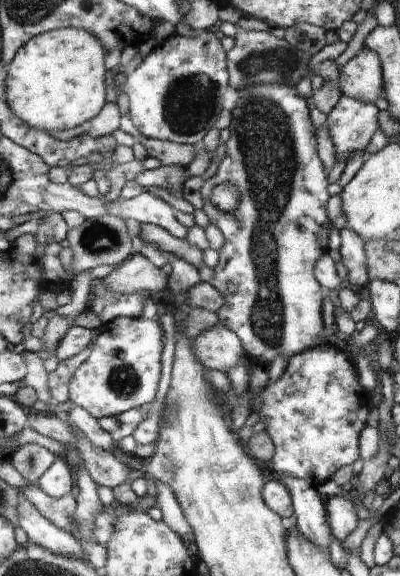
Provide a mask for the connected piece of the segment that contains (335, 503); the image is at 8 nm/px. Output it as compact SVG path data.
M332 496L326 502L326 505L326 517L331 534L338 541L344 541L358 527L359 518L357 512L348 497Z

